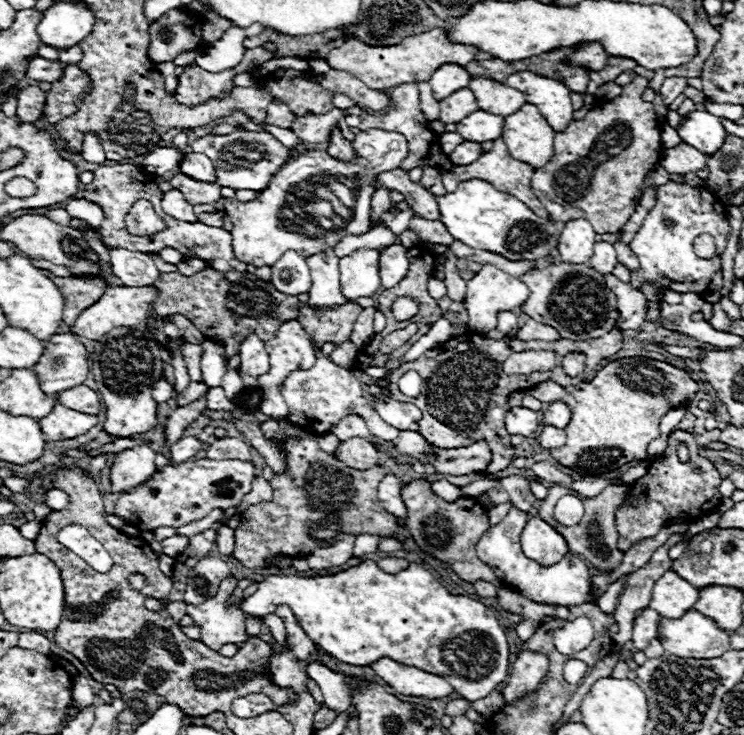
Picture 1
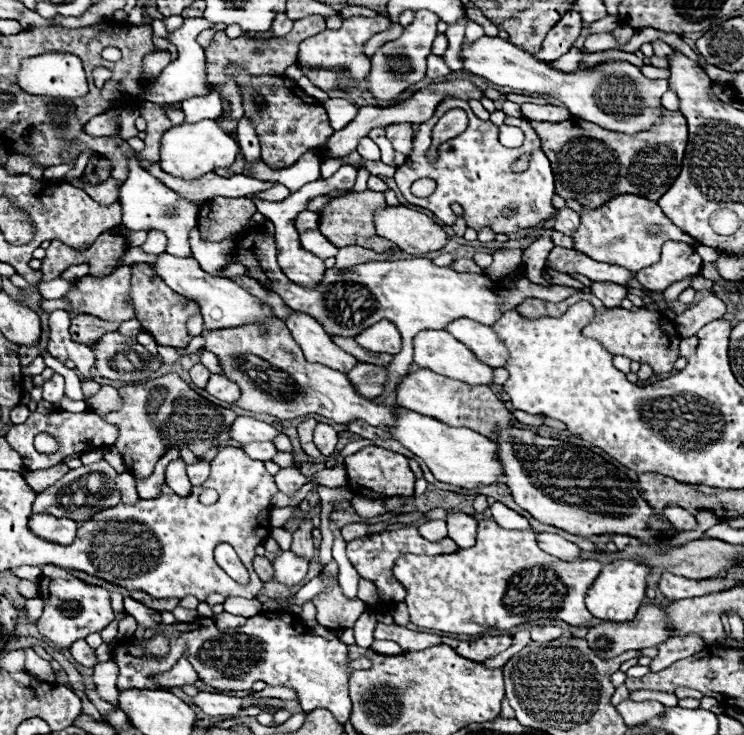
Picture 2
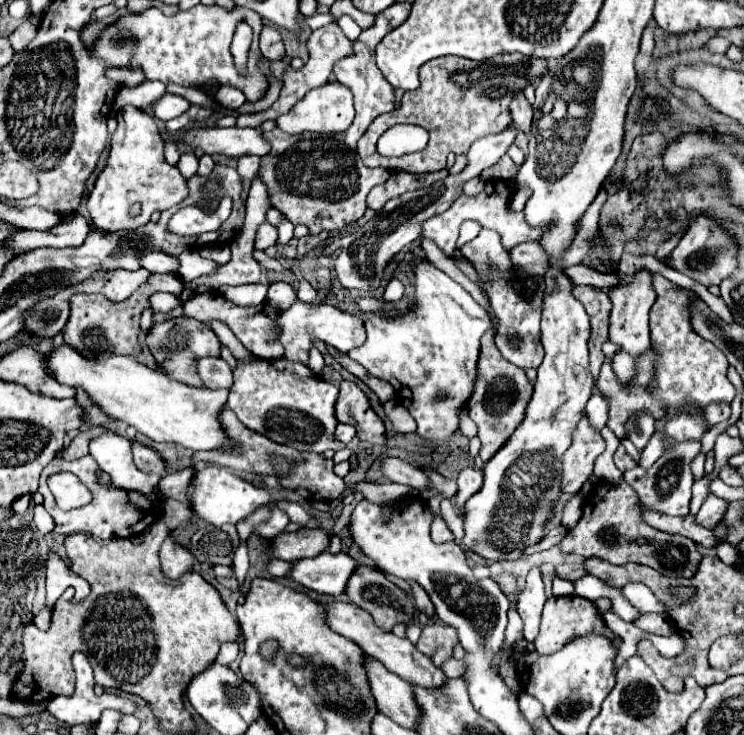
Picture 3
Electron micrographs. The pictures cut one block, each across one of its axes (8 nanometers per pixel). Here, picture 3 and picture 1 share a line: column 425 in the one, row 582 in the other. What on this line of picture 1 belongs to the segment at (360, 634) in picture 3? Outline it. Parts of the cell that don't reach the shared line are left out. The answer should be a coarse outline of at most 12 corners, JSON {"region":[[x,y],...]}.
{"region":[[668,570],[652,588],[650,608],[680,618],[698,590]]}

